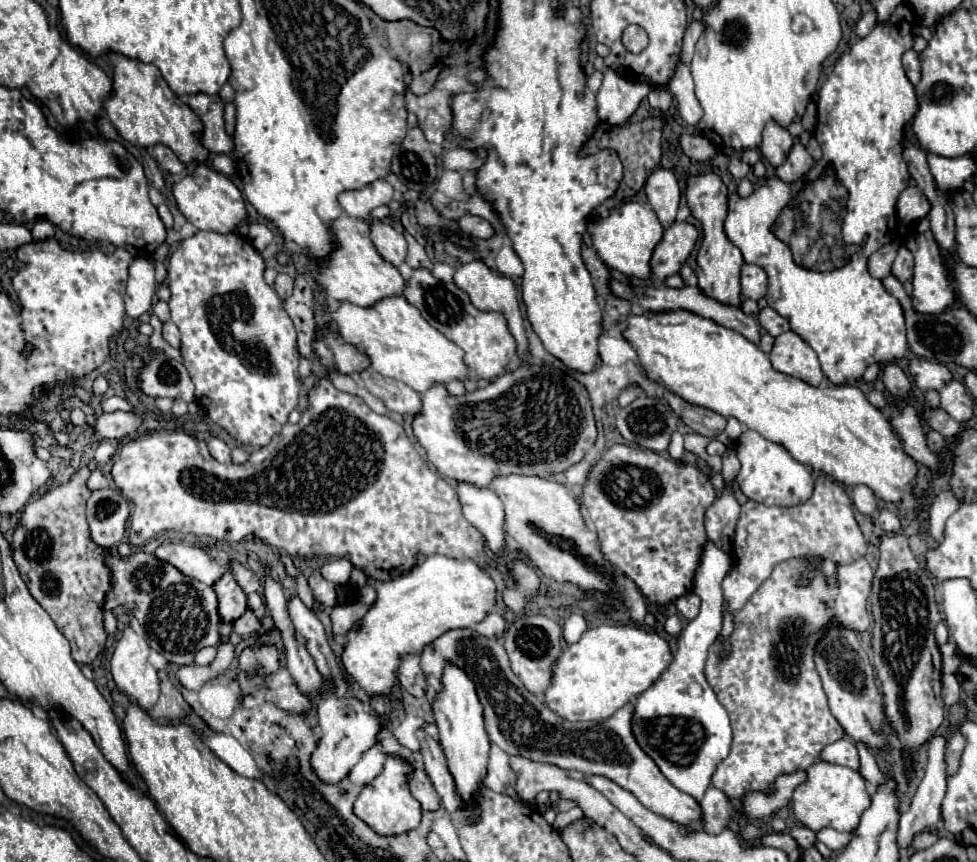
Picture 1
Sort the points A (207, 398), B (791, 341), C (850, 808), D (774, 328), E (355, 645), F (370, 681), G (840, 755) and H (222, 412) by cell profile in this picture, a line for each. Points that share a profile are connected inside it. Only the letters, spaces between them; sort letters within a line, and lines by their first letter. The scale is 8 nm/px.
A H
B
C
D
E F
G

